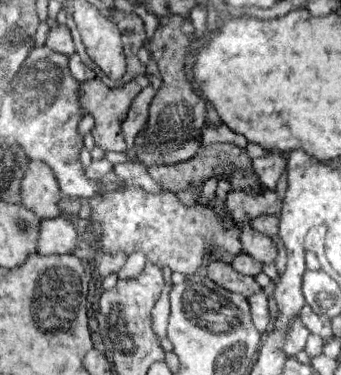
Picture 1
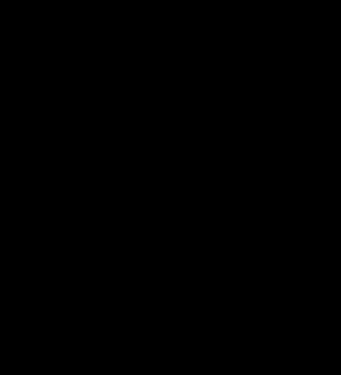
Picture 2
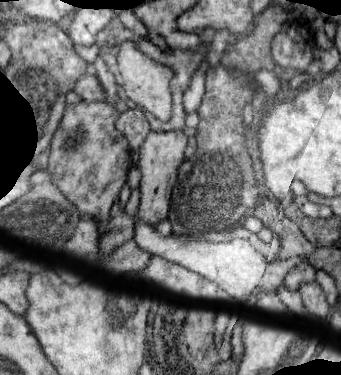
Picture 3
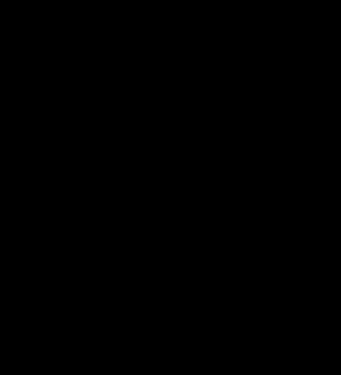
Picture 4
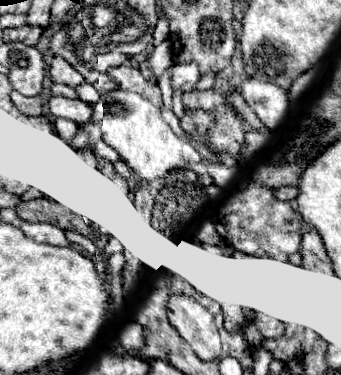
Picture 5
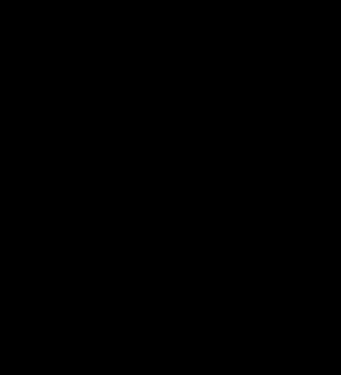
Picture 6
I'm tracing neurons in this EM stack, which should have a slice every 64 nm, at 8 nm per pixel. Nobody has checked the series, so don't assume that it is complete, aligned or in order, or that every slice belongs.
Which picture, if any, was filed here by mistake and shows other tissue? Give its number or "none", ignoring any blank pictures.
none

